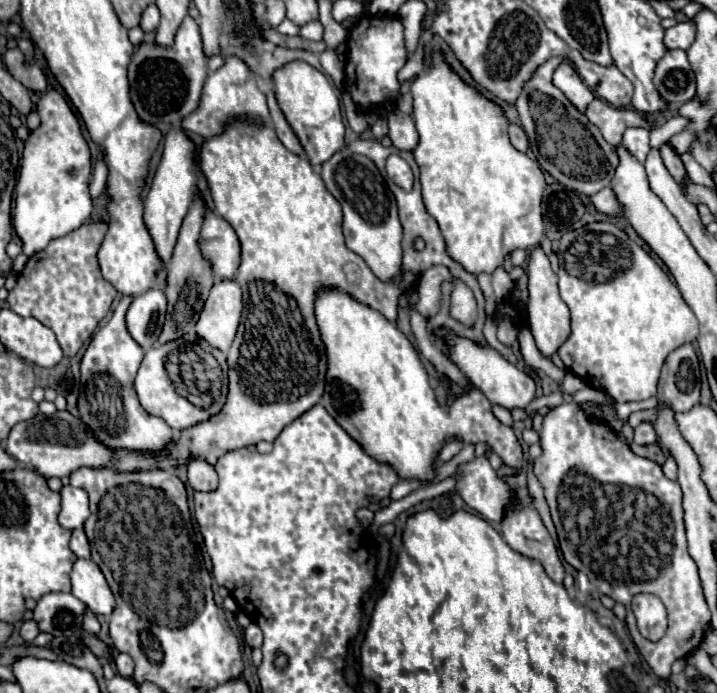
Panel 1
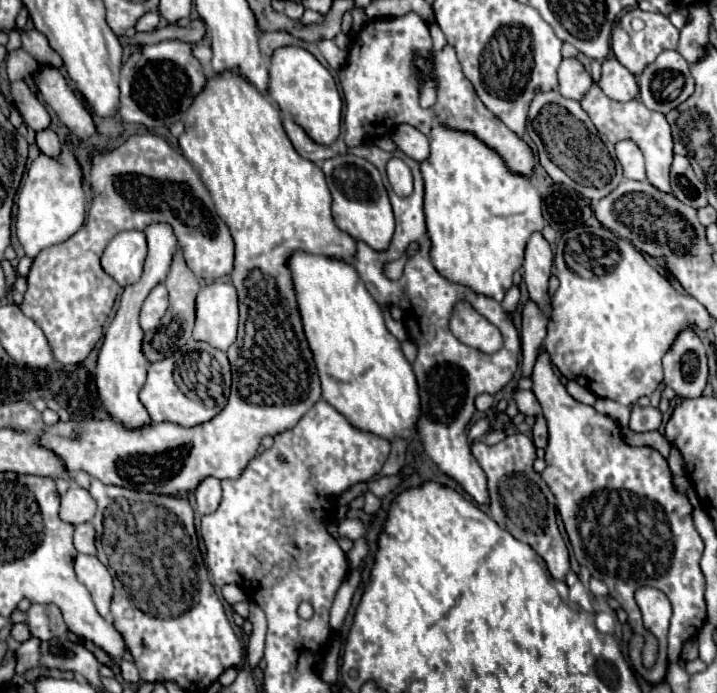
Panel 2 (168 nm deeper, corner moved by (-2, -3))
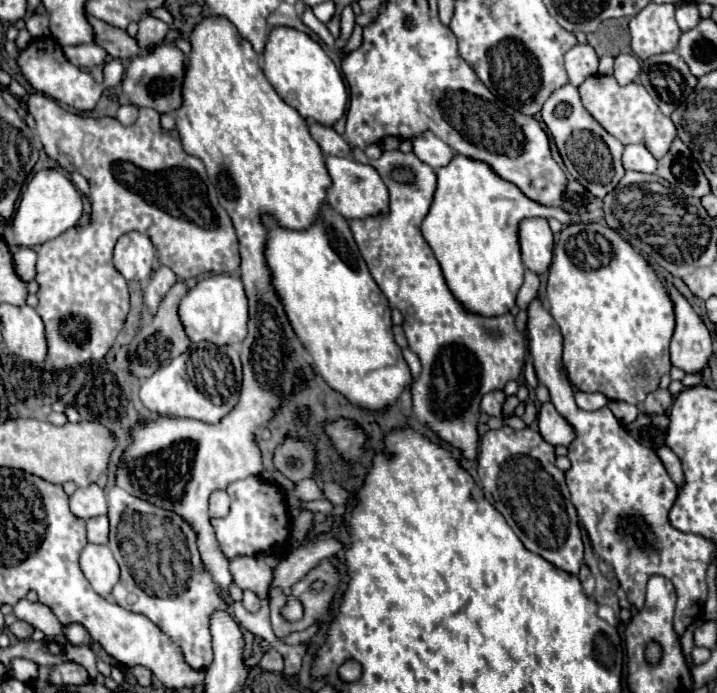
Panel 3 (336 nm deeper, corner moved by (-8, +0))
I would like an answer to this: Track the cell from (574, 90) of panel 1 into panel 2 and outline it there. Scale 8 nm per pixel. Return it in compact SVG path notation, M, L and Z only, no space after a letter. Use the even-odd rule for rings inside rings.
M562 59L558 69L560 79L560 93L568 99L580 101L582 95L592 87L592 77L584 69L584 65L578 59Z

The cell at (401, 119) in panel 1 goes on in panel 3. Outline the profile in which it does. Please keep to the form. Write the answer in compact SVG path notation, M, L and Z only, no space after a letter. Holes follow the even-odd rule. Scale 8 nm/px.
M422 132L412 138L412 146L414 154L432 168L440 168L452 160L452 148L448 148L448 144L444 144L432 132Z

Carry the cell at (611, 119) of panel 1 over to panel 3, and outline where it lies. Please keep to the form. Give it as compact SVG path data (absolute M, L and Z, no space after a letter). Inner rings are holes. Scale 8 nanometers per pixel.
M590 76L580 84L580 98L584 108L592 114L594 120L602 124L612 136L616 136L624 146L642 142L656 160L660 160L672 146L676 138L676 126L668 116L660 112L656 102L648 96L646 88L638 82L628 86L618 86L614 76Z

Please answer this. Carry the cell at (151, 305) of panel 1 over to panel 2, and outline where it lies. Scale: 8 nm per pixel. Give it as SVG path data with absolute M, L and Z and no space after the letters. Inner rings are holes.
M158 283L150 295L146 297L142 311L140 311L140 325L144 331L152 331L158 327L162 315L166 313L168 307L168 299L166 299L166 287L164 283Z

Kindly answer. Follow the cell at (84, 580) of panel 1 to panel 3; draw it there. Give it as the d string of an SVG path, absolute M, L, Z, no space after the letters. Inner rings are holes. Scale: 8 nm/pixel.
M88 544L80 554L80 568L92 588L102 596L110 598L112 588L120 578L120 568L108 546Z

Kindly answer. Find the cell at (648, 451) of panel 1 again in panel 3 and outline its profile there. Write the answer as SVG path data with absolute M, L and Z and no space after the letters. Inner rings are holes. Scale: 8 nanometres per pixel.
M640 414L632 424L628 424L628 432L640 440L640 444L648 448L660 448L666 444L668 432L668 416L644 416Z

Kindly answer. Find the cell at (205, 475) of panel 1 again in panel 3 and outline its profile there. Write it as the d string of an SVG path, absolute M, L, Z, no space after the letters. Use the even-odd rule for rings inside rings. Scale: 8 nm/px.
M214 490L210 494L210 516L212 518L226 516L228 508L230 508L230 498L228 498L226 490Z

